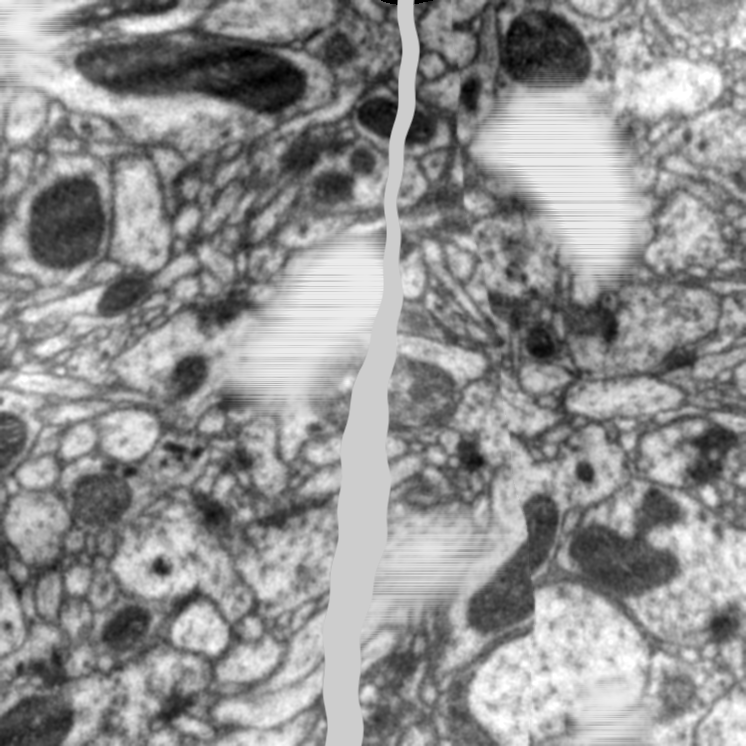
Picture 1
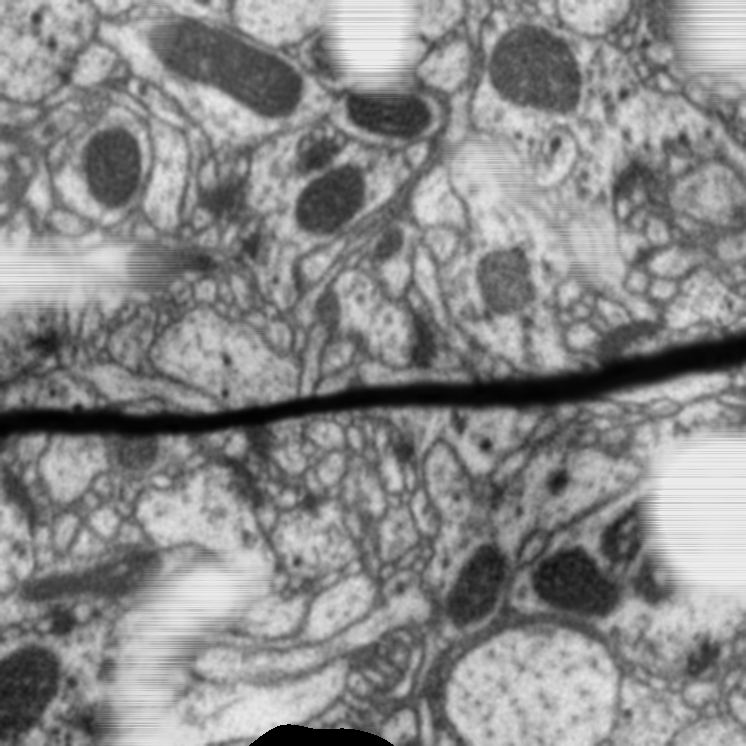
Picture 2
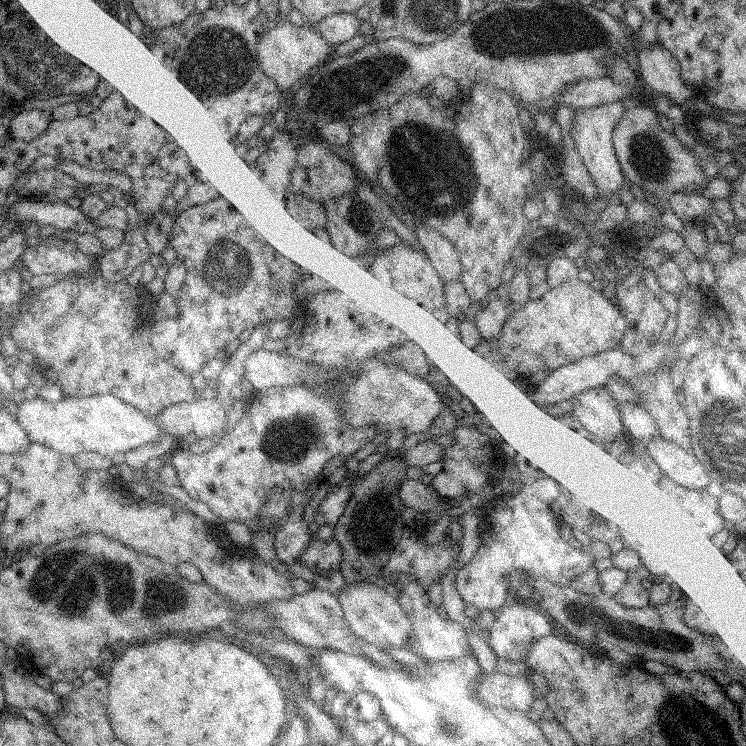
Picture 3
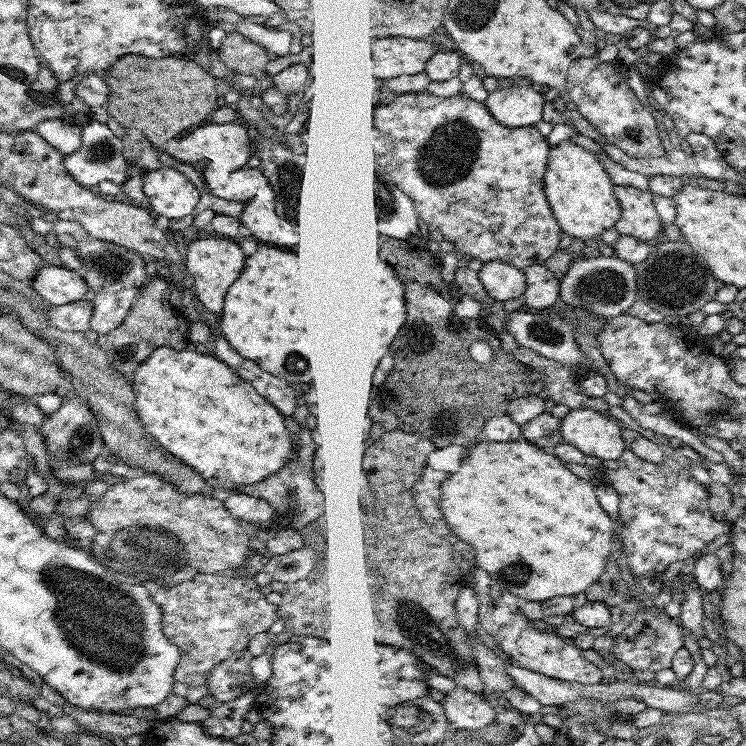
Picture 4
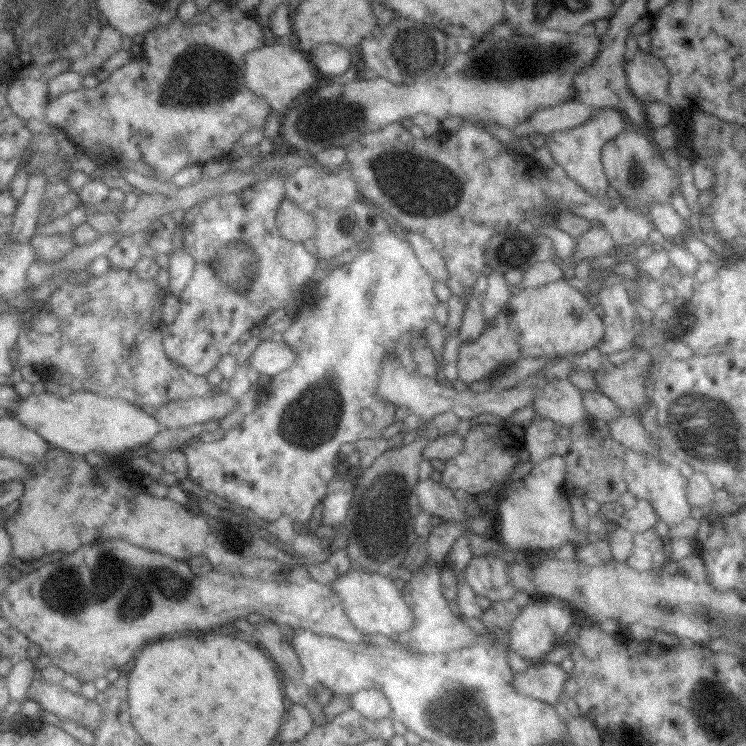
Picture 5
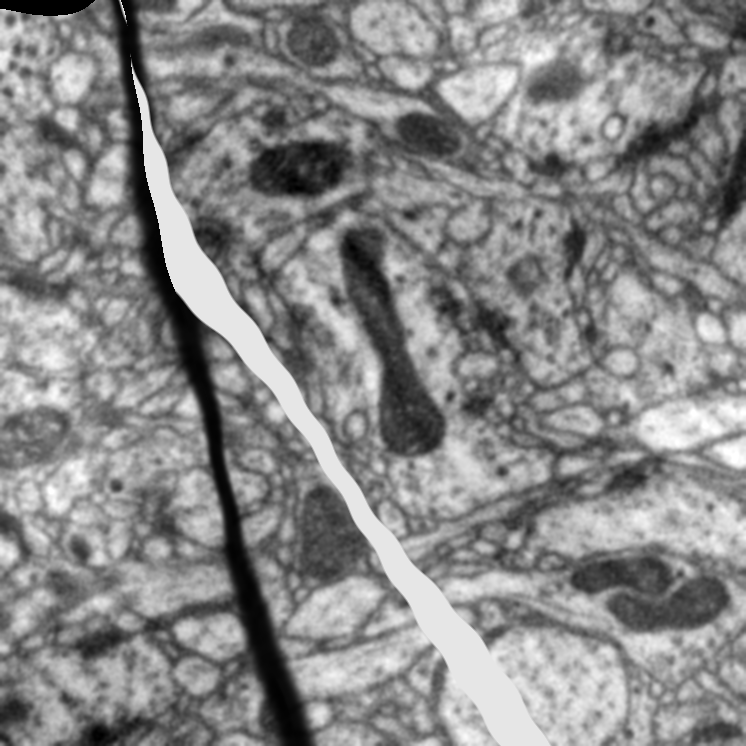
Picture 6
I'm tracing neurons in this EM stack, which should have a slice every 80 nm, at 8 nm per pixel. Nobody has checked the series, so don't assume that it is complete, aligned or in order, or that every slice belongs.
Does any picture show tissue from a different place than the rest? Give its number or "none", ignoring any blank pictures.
4

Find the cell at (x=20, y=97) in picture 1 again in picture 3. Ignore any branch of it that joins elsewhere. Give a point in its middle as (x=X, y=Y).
(x=658, y=67)

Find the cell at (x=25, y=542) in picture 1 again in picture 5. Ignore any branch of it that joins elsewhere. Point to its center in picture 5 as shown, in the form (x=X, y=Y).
(x=663, y=488)

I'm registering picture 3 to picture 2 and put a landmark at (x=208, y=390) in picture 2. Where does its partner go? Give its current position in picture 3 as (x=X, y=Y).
(x=570, y=362)

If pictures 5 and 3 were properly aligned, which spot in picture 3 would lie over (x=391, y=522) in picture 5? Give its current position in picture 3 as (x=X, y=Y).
(x=379, y=529)

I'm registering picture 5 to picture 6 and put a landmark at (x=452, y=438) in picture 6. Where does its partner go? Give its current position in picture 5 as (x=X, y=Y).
(x=269, y=433)

